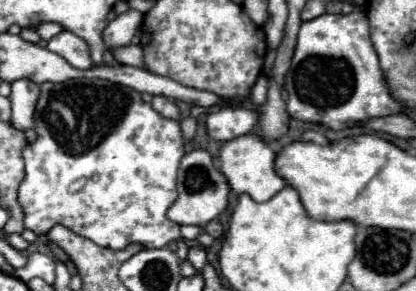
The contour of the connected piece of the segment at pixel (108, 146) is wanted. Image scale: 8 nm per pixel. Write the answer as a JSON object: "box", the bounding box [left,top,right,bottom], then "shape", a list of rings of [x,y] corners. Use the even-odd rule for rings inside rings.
{"box":[18,78,184,250],"shape":[[[78,78],[76,80],[76,108],[74,108],[74,80],[64,82],[64,84],[52,84],[46,82],[40,86],[40,100],[36,106],[36,126],[34,126],[38,138],[36,142],[28,144],[24,148],[24,162],[26,162],[26,178],[22,180],[20,188],[18,188],[18,200],[20,206],[24,208],[24,224],[28,230],[32,230],[36,236],[40,234],[48,234],[48,230],[56,224],[62,224],[66,228],[70,228],[72,232],[90,238],[92,242],[96,242],[98,246],[104,248],[112,248],[112,250],[124,250],[128,244],[132,242],[140,242],[144,244],[144,248],[164,248],[170,242],[176,242],[178,246],[184,242],[180,236],[180,226],[172,220],[166,218],[166,210],[176,202],[178,192],[176,192],[176,172],[180,166],[180,160],[184,156],[184,138],[182,138],[182,130],[180,130],[180,122],[172,120],[172,118],[164,118],[160,116],[156,110],[152,110],[150,104],[142,102],[140,94],[132,88],[126,86],[116,86],[108,80],[88,80],[88,78]]]}

